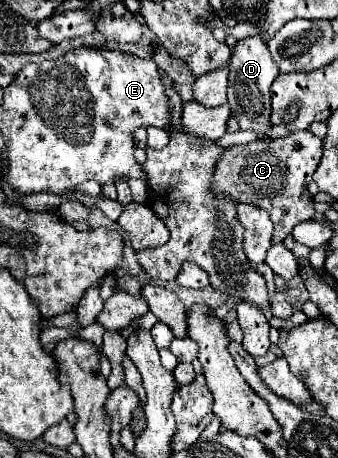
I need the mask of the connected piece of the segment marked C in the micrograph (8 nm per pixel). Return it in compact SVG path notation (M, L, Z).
M295 131L289 137L277 137L271 143L253 141L249 145L233 145L225 151L215 169L213 189L231 191L231 197L249 197L251 205L267 209L275 225L273 243L281 243L297 223L309 221L315 213L307 185L321 161L321 139L309 131Z

